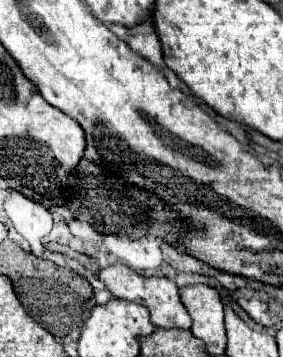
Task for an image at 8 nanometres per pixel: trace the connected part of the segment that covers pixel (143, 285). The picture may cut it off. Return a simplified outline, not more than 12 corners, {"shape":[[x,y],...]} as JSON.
{"shape":[[101,269],[113,297],[145,305],[155,327],[189,329],[175,281]]}

